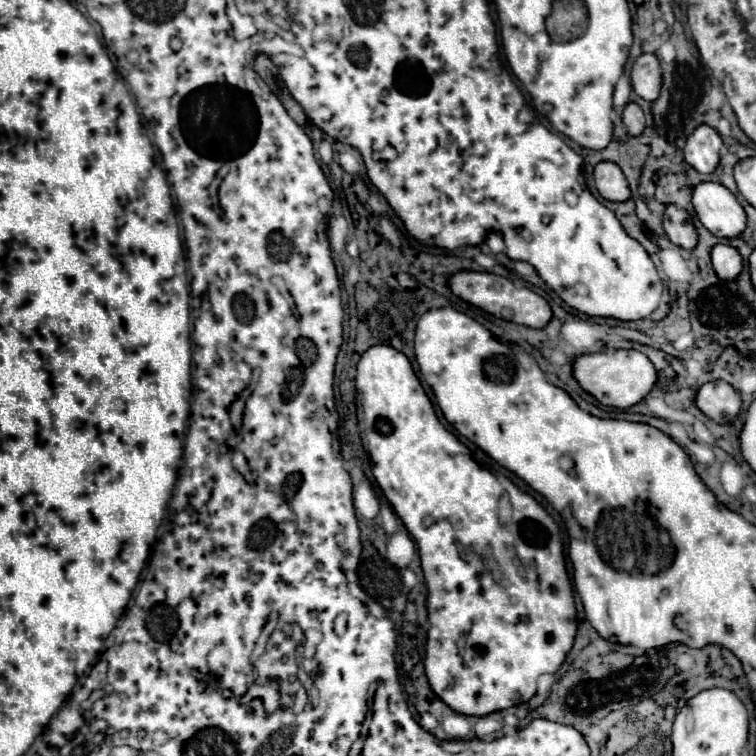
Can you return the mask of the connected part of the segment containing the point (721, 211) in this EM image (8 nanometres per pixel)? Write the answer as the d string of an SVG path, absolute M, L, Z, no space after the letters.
M700 182L692 190L698 220L718 238L736 238L746 228L746 212L736 196L718 182Z

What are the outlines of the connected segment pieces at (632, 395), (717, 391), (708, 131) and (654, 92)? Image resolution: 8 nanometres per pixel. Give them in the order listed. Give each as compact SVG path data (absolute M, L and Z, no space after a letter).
M616 350L616 352L596 352L582 354L574 360L574 378L584 392L592 394L598 402L614 408L628 408L640 402L656 382L656 368L638 350Z
M716 380L698 388L694 404L714 422L726 424L738 416L742 400L740 394L728 382Z
M700 124L686 140L684 158L698 172L710 174L718 166L720 148L722 148L720 134L708 124Z
M640 54L632 66L632 88L644 100L656 100L662 86L662 70L654 54Z

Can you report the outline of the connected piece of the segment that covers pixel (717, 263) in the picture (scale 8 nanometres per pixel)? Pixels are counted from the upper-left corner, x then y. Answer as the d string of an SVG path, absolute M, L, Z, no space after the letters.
M716 244L710 252L712 268L718 278L734 280L742 270L742 256L730 244Z

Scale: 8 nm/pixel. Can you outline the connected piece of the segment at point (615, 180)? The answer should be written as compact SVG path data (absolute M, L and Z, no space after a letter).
M600 162L594 168L594 182L602 198L612 202L624 202L630 198L628 182L622 170L614 162Z

